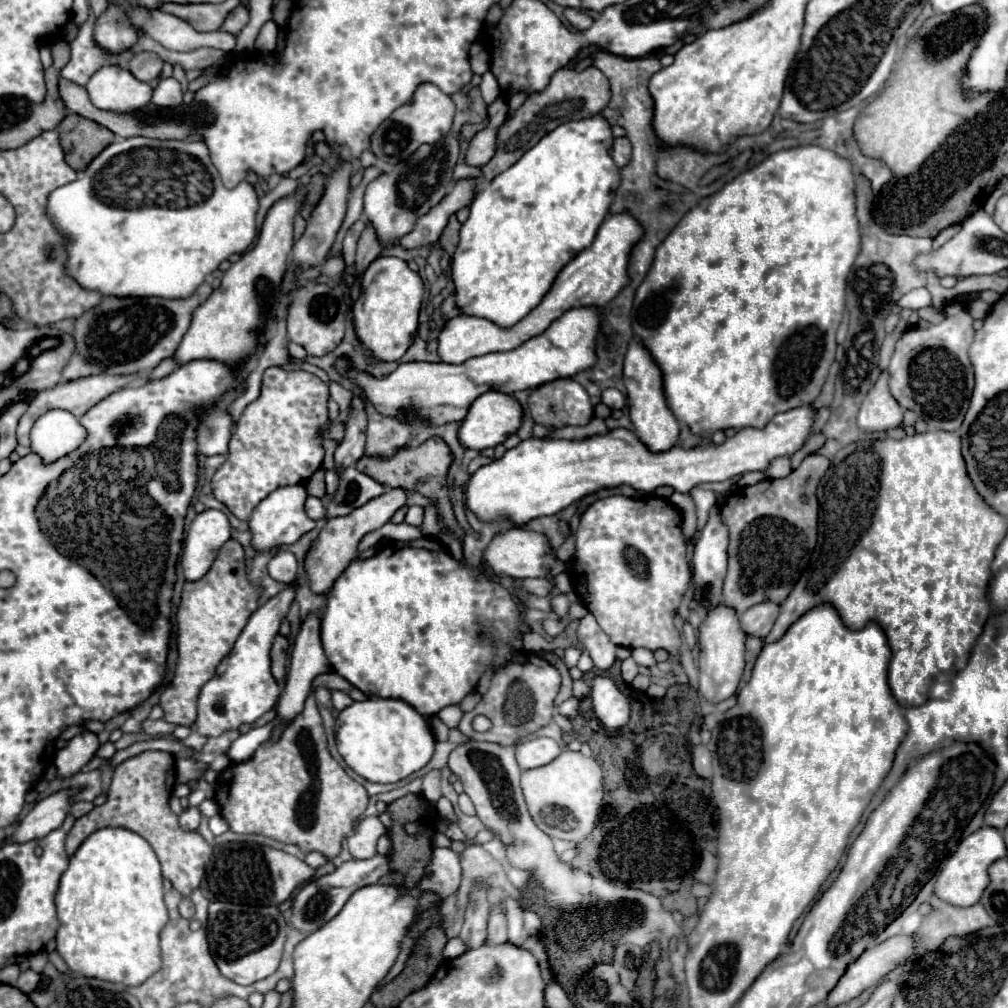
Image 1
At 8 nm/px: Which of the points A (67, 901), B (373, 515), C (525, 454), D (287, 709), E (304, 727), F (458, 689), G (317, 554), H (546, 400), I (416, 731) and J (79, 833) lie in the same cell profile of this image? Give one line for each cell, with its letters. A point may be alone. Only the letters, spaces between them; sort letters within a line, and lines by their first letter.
A
B G
C
D
E
F
H
I
J

